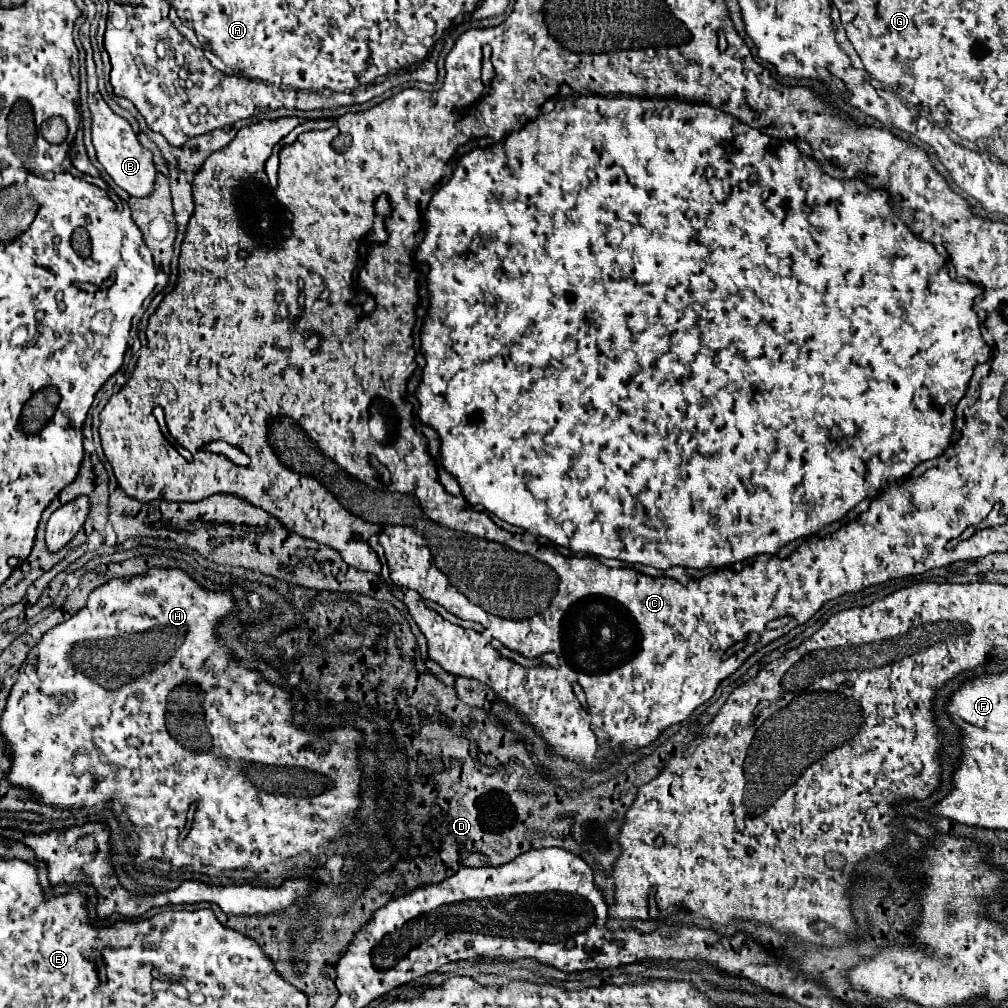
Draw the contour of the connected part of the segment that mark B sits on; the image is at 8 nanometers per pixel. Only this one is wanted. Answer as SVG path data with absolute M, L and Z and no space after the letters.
M84 40L84 50L86 50L86 68L88 68L88 106L92 112L92 142L96 148L96 156L104 170L110 174L110 178L124 188L130 196L148 196L154 186L156 170L152 164L152 154L150 150L142 148L136 134L132 132L128 120L122 116L114 114L114 110L104 102L104 98L98 92L96 84L96 72L94 72L94 60L92 60L92 50L90 42Z

